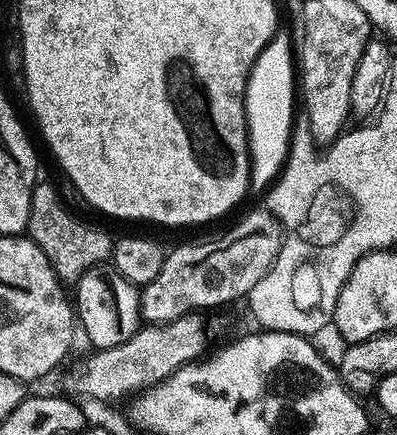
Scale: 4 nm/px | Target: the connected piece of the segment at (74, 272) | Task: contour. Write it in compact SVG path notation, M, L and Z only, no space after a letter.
M35 184L32 191L34 205L30 209L30 223L28 236L30 240L37 243L40 251L50 261L54 268L54 276L59 282L77 283L85 273L91 272L101 261L109 262L112 257L115 238L109 237L98 225L89 225L78 217L73 217L68 210L62 206L58 193L50 185Z

